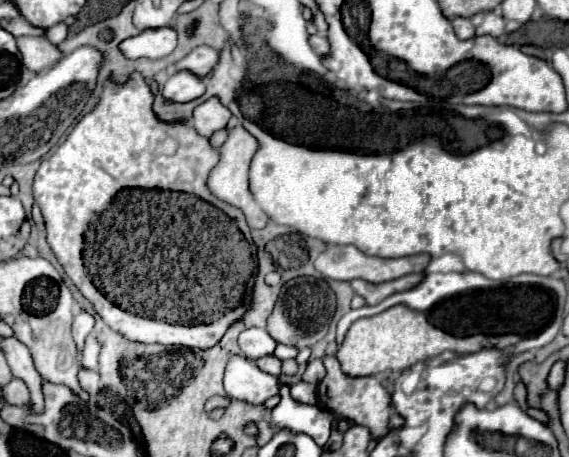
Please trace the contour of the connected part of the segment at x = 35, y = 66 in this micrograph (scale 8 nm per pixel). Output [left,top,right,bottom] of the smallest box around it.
[17,36,63,74]

